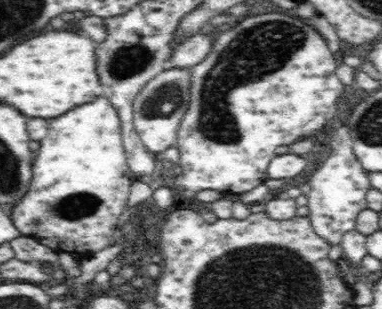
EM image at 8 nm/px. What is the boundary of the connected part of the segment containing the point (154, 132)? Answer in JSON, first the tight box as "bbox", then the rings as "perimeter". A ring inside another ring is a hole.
{"bbox":[132,68,191,156],"perimeter":[[[191,68],[164,69],[159,76],[149,80],[135,98],[132,118],[136,134],[145,150],[156,156],[161,156],[164,150],[176,144],[180,120],[187,112],[191,96],[190,72]]]}

